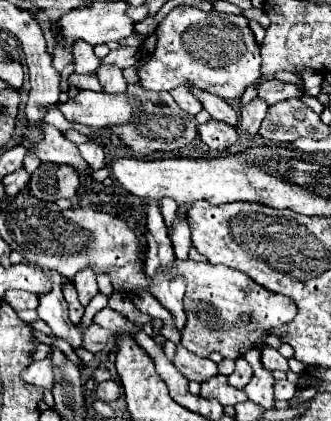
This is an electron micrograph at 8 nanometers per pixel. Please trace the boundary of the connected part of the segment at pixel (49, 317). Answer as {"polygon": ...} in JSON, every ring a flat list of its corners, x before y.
{"polygon":[[43,270,43,272,45,276,49,276,49,280,53,280,53,288,39,298,41,304,37,308,37,314,41,320,45,320,53,328,55,336,67,340,73,348,77,348,81,346,81,332,73,328,73,322,67,316,67,302,61,294,61,284,65,278,61,278,61,274,53,270]]}

